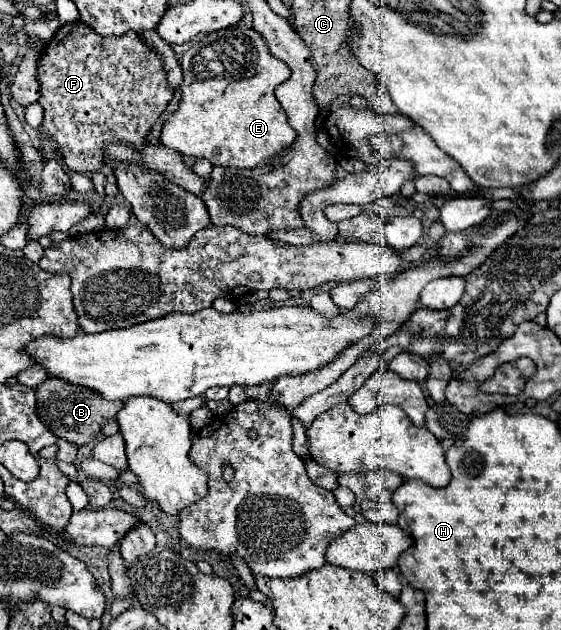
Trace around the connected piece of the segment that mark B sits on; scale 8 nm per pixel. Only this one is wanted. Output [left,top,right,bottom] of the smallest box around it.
[36,377,124,445]

